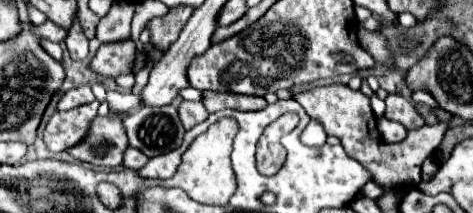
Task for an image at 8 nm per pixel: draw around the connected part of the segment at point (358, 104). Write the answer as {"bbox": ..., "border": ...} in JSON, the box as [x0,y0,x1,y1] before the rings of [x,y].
{"bbox":[294,84,448,190],"border":[[[330,84],[322,88],[314,88],[302,94],[296,94],[294,100],[302,104],[306,114],[310,118],[316,118],[324,124],[328,136],[338,136],[342,140],[342,146],[350,158],[360,162],[372,176],[374,182],[384,186],[386,190],[402,188],[402,186],[418,186],[420,184],[420,168],[424,160],[438,148],[442,142],[442,136],[448,128],[446,122],[434,124],[434,126],[422,126],[418,130],[408,132],[408,138],[400,144],[388,144],[384,146],[384,140],[380,138],[380,132],[376,130],[376,118],[370,108],[370,98],[366,98],[360,90],[352,90],[346,84]]]}

